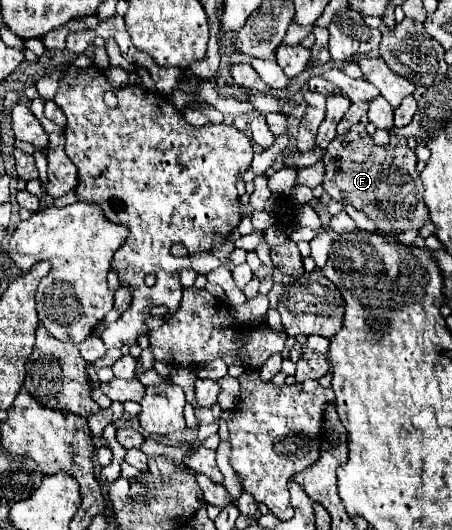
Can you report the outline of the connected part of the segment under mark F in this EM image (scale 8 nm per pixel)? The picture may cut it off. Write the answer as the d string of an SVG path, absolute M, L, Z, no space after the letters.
M359 122L347 134L335 136L329 142L323 156L323 188L333 200L365 212L377 224L381 234L397 236L411 228L419 230L427 222L429 210L423 200L423 184L415 170L415 162L417 156L413 148L407 144L377 146Z

